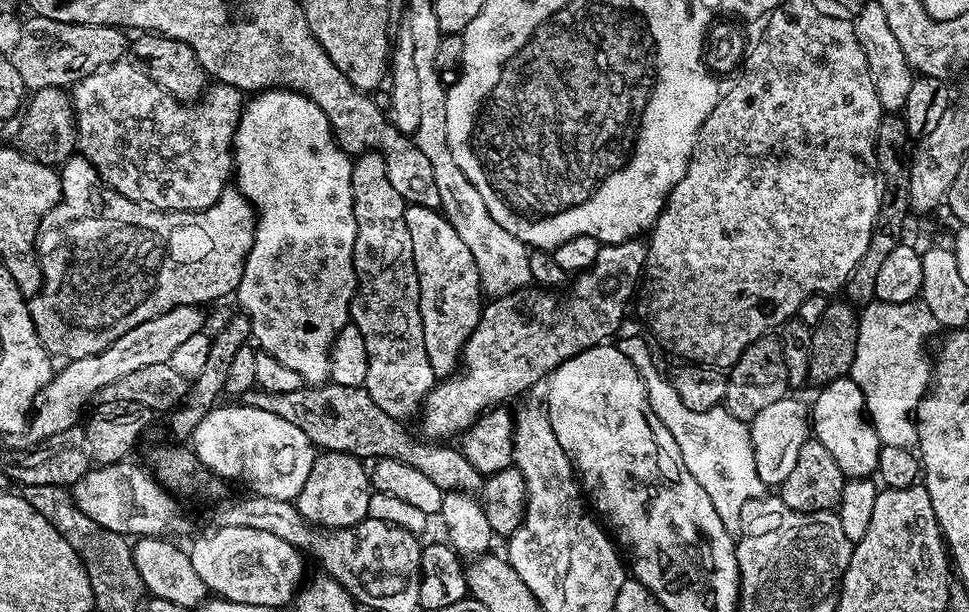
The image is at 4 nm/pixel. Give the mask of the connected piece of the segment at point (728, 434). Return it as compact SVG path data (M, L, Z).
M647 373L645 384L651 409L674 435L682 451L683 464L710 496L727 532L733 538L739 536L742 507L766 492L766 486L758 476L758 466L754 466L751 427L745 421L734 418L722 406L708 411L692 410L682 401L681 395L666 376Z

